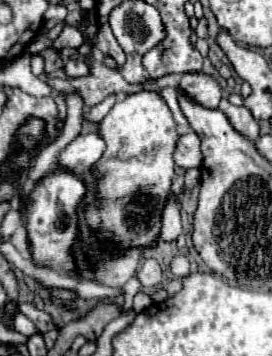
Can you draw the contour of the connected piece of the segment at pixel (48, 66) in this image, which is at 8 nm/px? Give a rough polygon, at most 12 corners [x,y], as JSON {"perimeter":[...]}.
{"perimeter":[[50,48],[38,52],[44,58],[44,72],[52,74],[62,68],[58,52]]}

